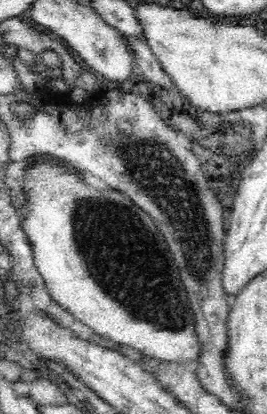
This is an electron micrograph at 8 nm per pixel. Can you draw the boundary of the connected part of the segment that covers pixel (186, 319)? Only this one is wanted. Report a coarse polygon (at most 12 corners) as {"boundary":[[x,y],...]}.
{"boundary":[[29,164],[20,223],[49,296],[192,366],[195,322],[147,212]]}

